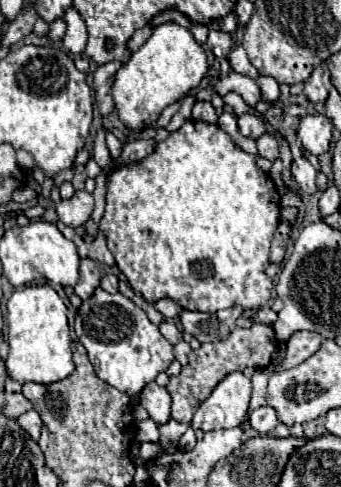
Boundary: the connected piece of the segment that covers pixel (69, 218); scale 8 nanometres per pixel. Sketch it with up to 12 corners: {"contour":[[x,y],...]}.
{"contour":[[86,190],[56,204],[58,220],[78,228],[90,218],[94,196]]}

